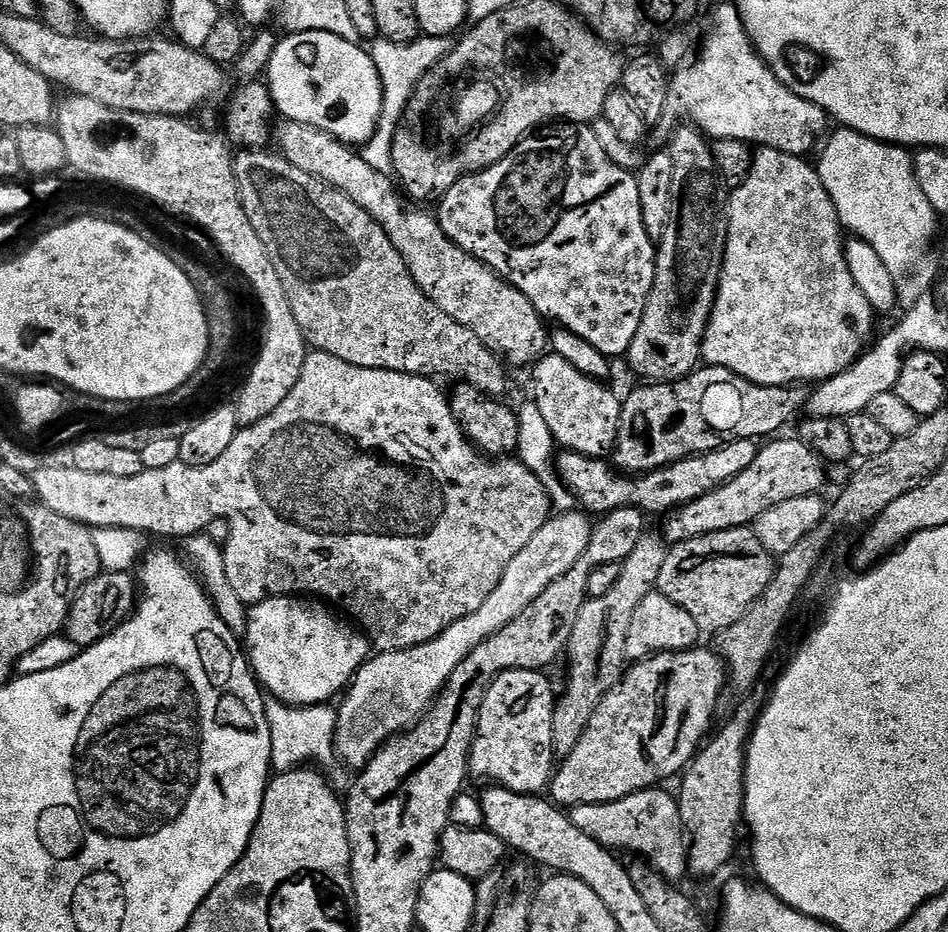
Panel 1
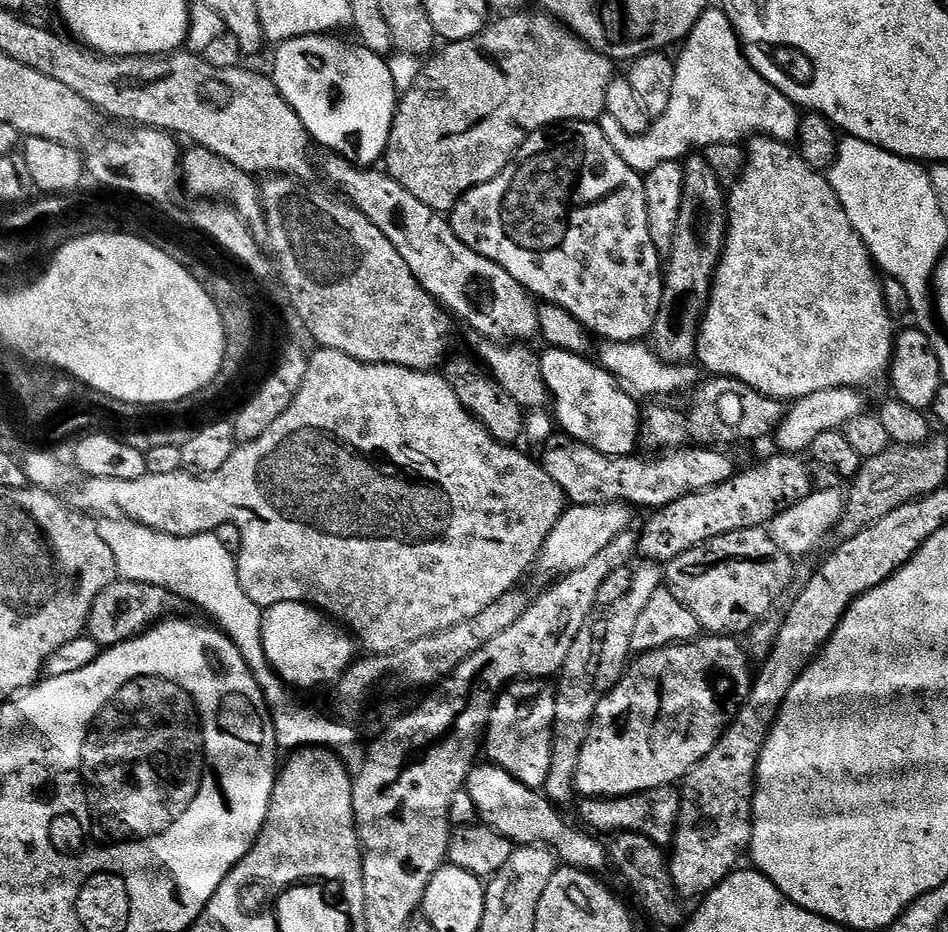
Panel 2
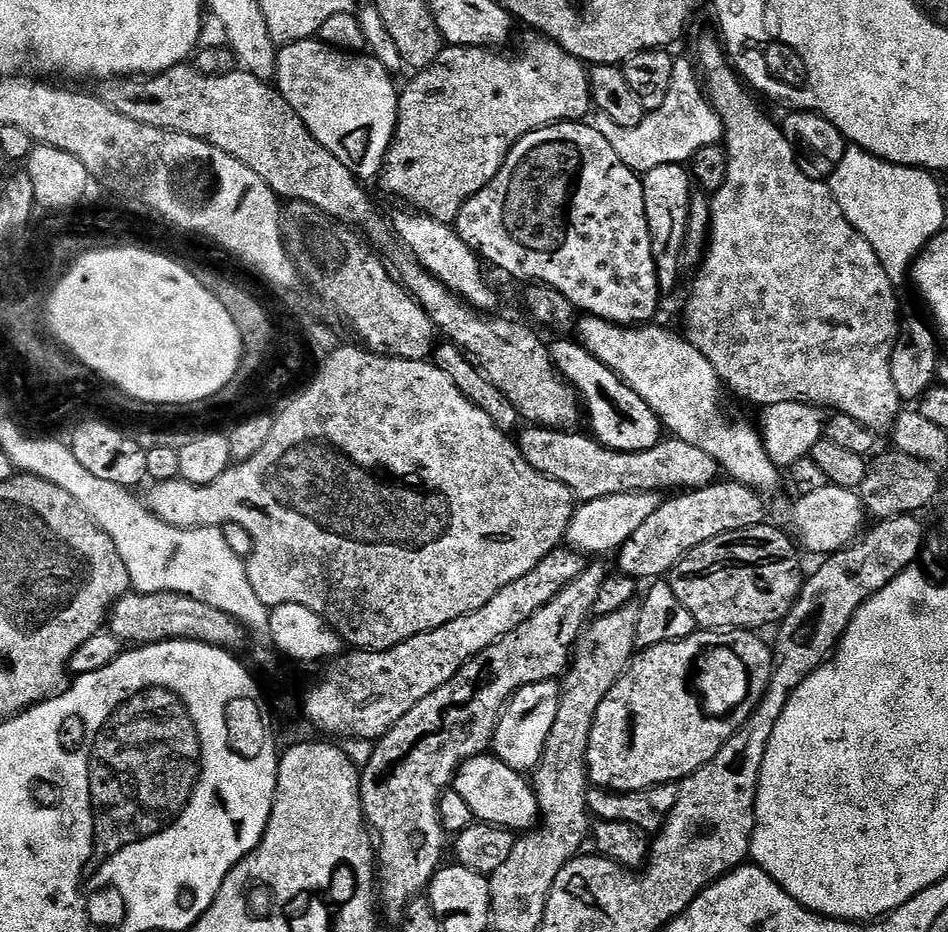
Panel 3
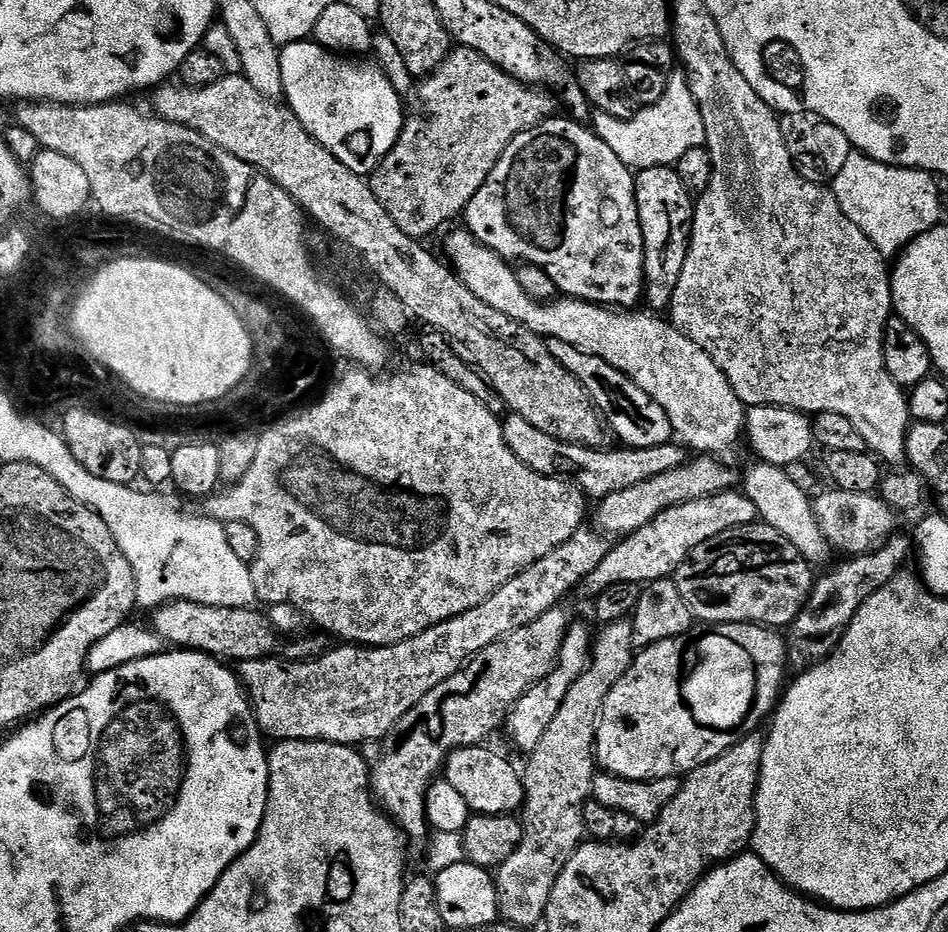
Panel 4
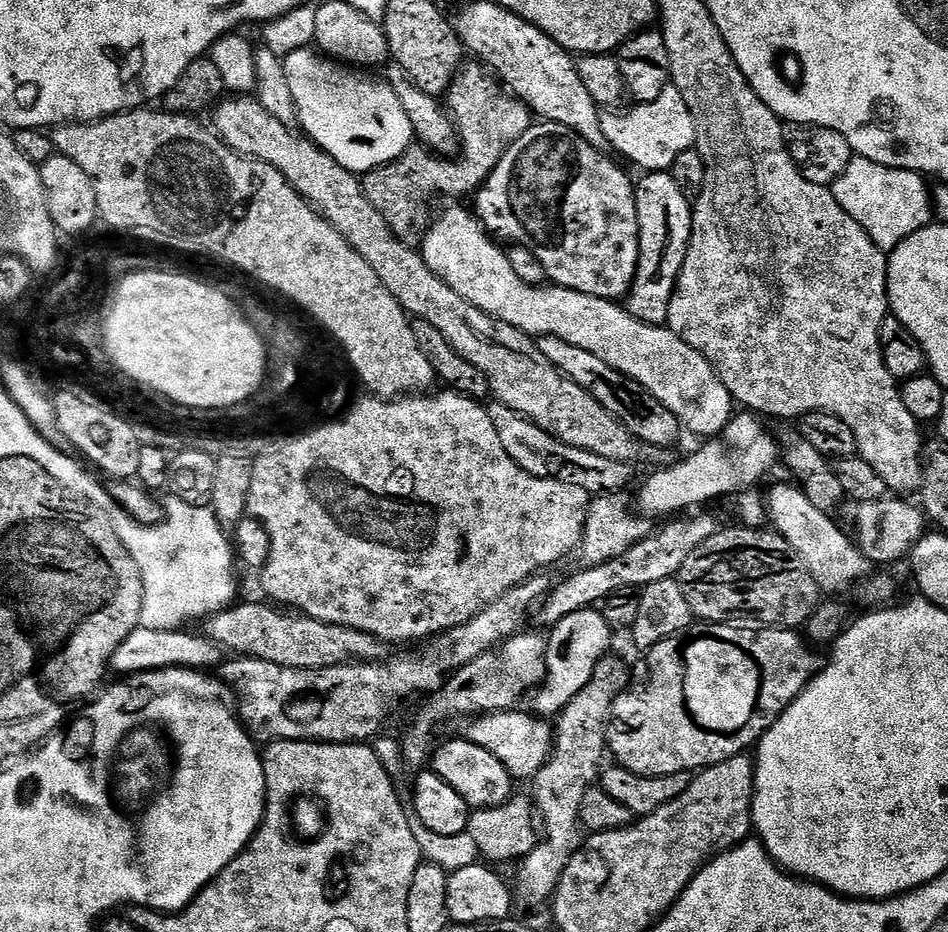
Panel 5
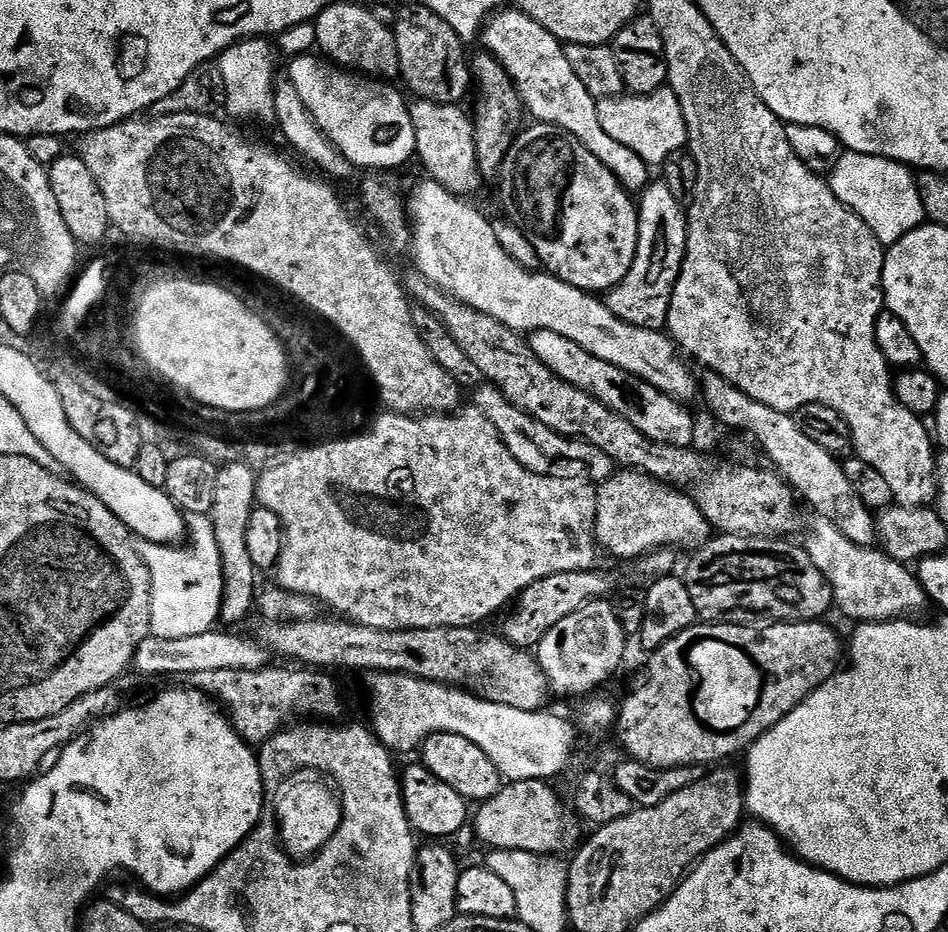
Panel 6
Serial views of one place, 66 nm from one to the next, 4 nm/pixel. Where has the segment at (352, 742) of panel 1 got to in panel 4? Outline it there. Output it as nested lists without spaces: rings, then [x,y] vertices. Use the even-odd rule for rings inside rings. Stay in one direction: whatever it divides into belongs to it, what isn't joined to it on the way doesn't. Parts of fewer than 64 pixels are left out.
[[[700,454],[692,459],[678,470],[666,470],[666,474],[658,474],[658,478],[638,482],[638,486],[630,486],[630,490],[618,490],[604,497],[595,505],[595,527],[609,537],[623,538],[632,532],[642,530],[646,522],[654,522],[654,518],[658,518],[662,510],[670,510],[670,506],[682,506],[691,500],[706,498],[737,487],[738,472],[736,476],[734,469],[723,464],[723,459],[713,458],[707,454]]]

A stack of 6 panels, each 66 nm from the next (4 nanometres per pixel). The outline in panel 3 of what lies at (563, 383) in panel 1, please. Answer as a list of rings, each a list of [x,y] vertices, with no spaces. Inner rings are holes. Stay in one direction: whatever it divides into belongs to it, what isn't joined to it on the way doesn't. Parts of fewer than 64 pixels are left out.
[[[575,339],[551,341],[552,363],[557,372],[576,390],[582,401],[586,420],[592,423],[591,435],[605,448],[616,452],[641,452],[650,450],[662,439],[662,425],[654,414],[625,380],[617,372],[611,372],[605,364],[598,362],[584,349],[584,345]],[[661,432],[661,433],[660,433]]]

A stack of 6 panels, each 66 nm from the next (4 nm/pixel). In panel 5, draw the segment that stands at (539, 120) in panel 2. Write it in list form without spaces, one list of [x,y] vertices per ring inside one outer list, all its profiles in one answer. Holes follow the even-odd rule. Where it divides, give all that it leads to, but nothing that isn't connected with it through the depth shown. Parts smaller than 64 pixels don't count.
[[[468,62],[461,67],[452,80],[446,93],[446,108],[456,122],[456,131],[460,133],[460,150],[458,158],[445,158],[433,154],[423,146],[413,146],[401,154],[397,160],[378,166],[374,170],[363,173],[362,183],[366,198],[382,218],[386,218],[386,226],[406,246],[419,249],[424,242],[424,235],[428,232],[428,225],[434,219],[432,199],[435,196],[468,196],[479,189],[484,179],[496,169],[504,151],[516,141],[519,136],[526,134],[526,130],[534,123],[534,113],[528,105],[517,100],[511,92],[502,87],[501,81],[490,74],[489,69],[479,62]]]

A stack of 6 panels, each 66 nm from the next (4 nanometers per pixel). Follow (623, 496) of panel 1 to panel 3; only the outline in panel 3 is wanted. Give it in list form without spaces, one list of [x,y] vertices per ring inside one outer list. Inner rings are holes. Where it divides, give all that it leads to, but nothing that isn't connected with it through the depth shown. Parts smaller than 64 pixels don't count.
[[[528,426],[525,429],[524,433],[519,433],[518,443],[526,462],[530,462],[534,470],[549,476],[551,480],[565,484],[580,502],[627,492],[664,494],[669,490],[705,488],[708,484],[715,484],[718,479],[716,460],[710,458],[706,450],[698,450],[698,446],[690,446],[690,442],[675,438],[661,439],[650,450],[616,452],[613,448],[605,448],[588,434],[576,436],[580,434],[575,431],[558,432],[555,428],[539,426]]]

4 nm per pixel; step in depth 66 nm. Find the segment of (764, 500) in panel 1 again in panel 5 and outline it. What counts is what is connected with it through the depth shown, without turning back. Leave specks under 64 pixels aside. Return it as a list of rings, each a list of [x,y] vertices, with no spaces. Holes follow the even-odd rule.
[[[708,510],[699,514],[684,514],[679,518],[672,518],[669,524],[660,529],[649,531],[646,538],[639,540],[626,554],[613,560],[602,562],[602,566],[580,568],[569,574],[565,580],[557,579],[554,587],[542,601],[545,625],[558,623],[564,616],[574,614],[583,608],[591,608],[604,602],[610,596],[623,593],[625,590],[639,590],[650,586],[650,582],[671,580],[679,573],[682,562],[702,546],[718,531],[718,523]],[[704,512],[704,513],[703,513]],[[700,515],[701,516],[696,516]],[[681,519],[681,520],[680,520]]]

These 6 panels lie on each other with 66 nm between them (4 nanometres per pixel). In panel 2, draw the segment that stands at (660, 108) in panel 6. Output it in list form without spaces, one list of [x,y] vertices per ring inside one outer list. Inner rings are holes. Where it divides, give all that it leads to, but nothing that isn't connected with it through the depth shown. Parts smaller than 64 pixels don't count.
[[[707,8],[702,18],[698,18],[688,39],[683,41],[680,50],[680,56],[675,57],[674,91],[670,93],[670,106],[666,106],[666,114],[655,117],[649,128],[637,136],[626,134],[626,130],[622,130],[622,126],[618,126],[618,122],[614,122],[614,118],[607,114],[598,121],[602,134],[606,134],[606,142],[610,142],[614,150],[618,150],[618,158],[622,158],[626,166],[646,174],[654,170],[654,166],[662,166],[662,162],[683,161],[693,150],[703,150],[718,142],[740,144],[757,134],[773,136],[775,140],[785,142],[795,141],[799,137],[801,109],[792,104],[786,94],[770,86],[770,82],[766,82],[766,78],[762,78],[762,74],[758,74],[754,66],[750,66],[740,46],[740,38],[736,35],[736,27],[730,22],[723,8]]]

